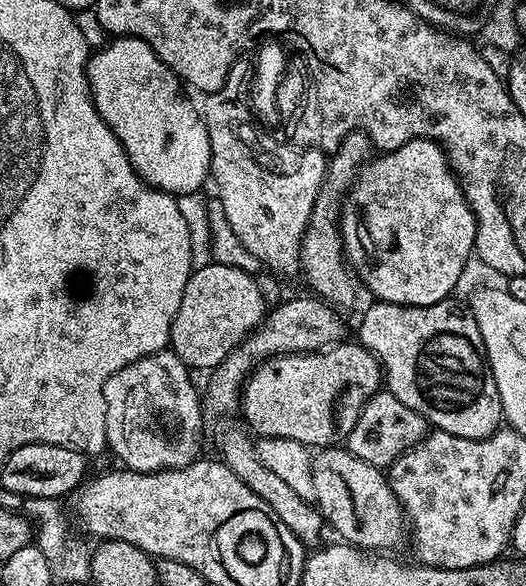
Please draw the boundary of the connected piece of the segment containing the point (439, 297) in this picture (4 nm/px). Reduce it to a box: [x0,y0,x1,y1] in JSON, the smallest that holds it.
[340,137,476,305]

